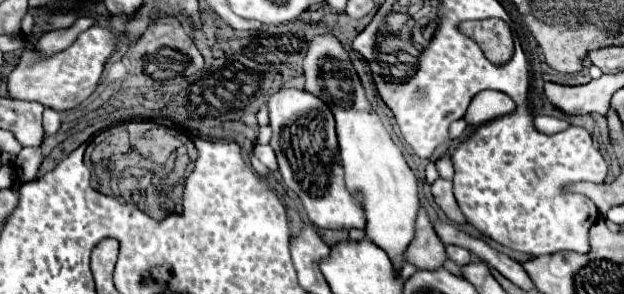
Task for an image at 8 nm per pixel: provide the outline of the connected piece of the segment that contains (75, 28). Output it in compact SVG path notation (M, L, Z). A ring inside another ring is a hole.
M79 18L71 28L47 32L47 34L43 34L43 36L39 38L37 44L29 44L29 46L41 50L43 54L55 54L55 52L65 50L67 46L71 46L71 44L75 42L75 38L77 38L83 30L87 30L91 24L93 24L91 18Z

